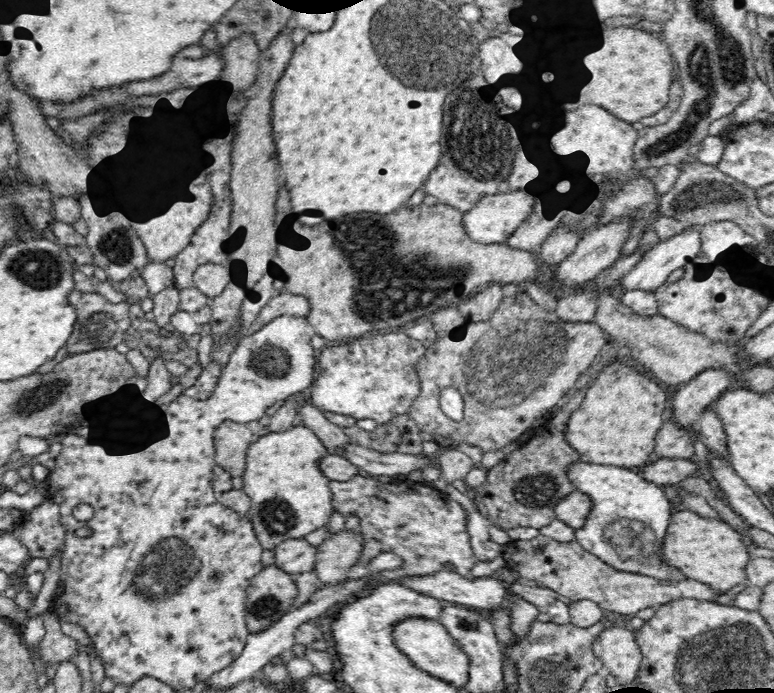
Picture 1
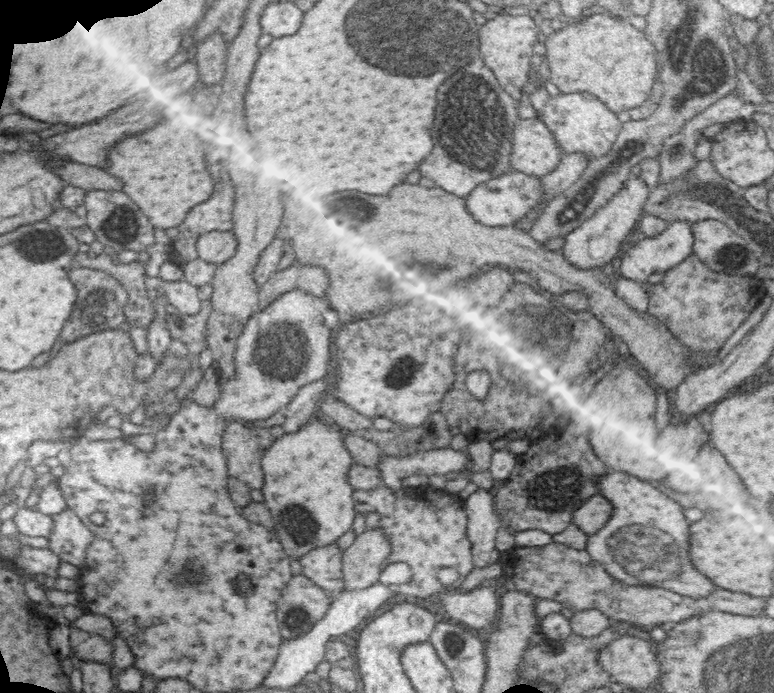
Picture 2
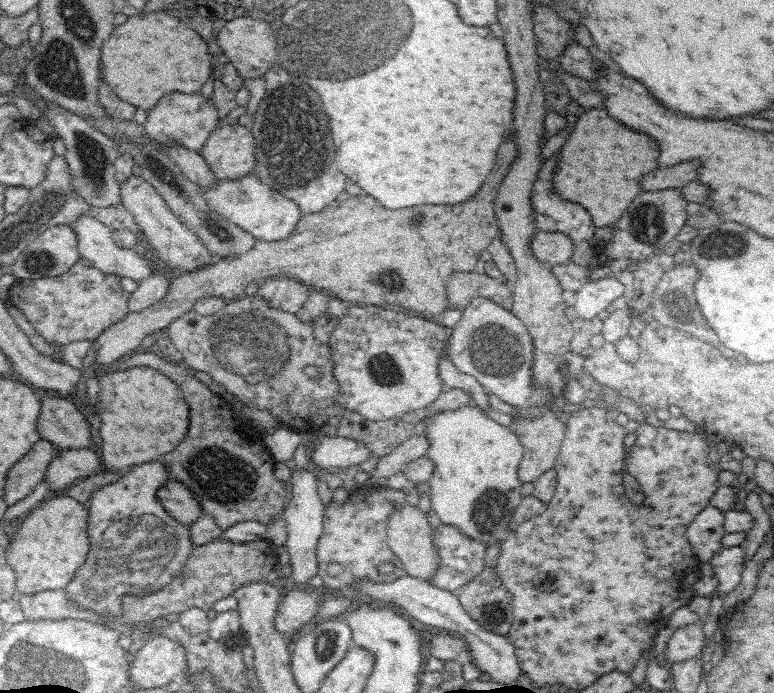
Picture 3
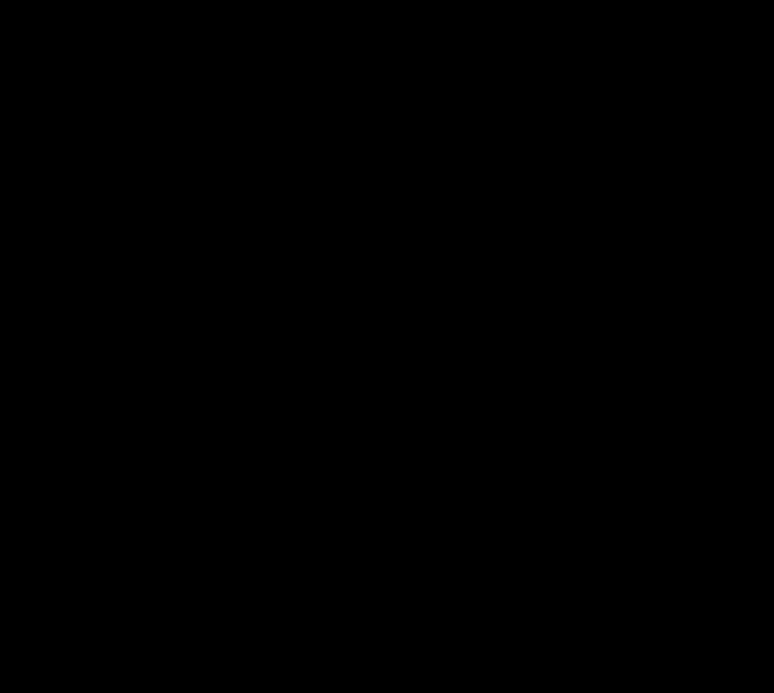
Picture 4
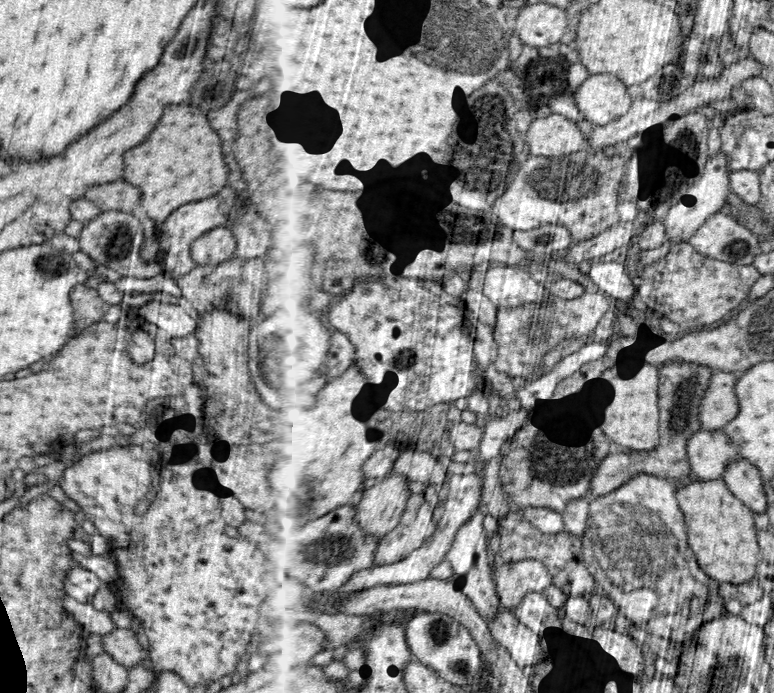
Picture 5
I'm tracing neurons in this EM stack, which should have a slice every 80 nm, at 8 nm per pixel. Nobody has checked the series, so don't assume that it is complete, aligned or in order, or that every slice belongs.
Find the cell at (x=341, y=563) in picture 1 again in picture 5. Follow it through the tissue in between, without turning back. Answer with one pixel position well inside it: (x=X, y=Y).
(x=384, y=503)

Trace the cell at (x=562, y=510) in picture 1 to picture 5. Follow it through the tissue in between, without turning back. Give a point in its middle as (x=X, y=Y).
(x=682, y=385)

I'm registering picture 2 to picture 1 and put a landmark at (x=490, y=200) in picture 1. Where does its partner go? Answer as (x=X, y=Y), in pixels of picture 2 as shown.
(x=488, y=186)

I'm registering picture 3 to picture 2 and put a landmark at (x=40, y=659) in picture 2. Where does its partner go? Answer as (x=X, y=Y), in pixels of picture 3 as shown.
(x=745, y=660)

